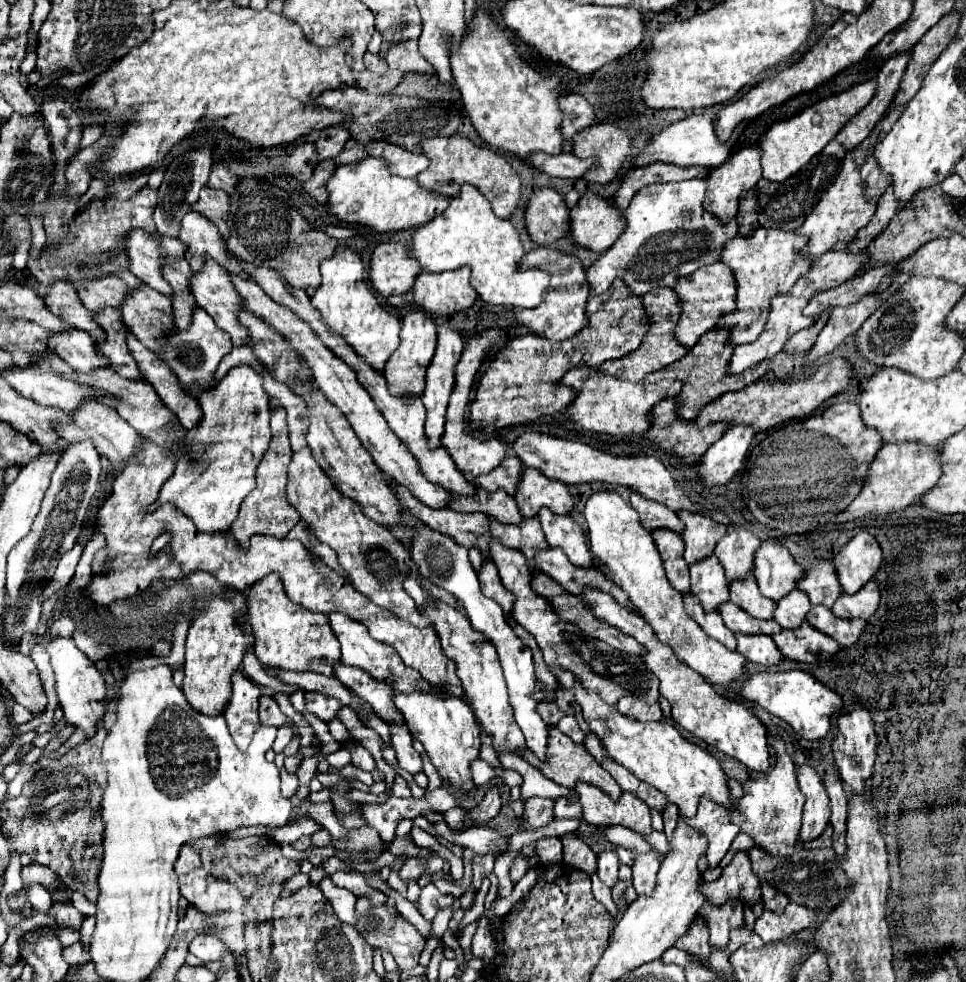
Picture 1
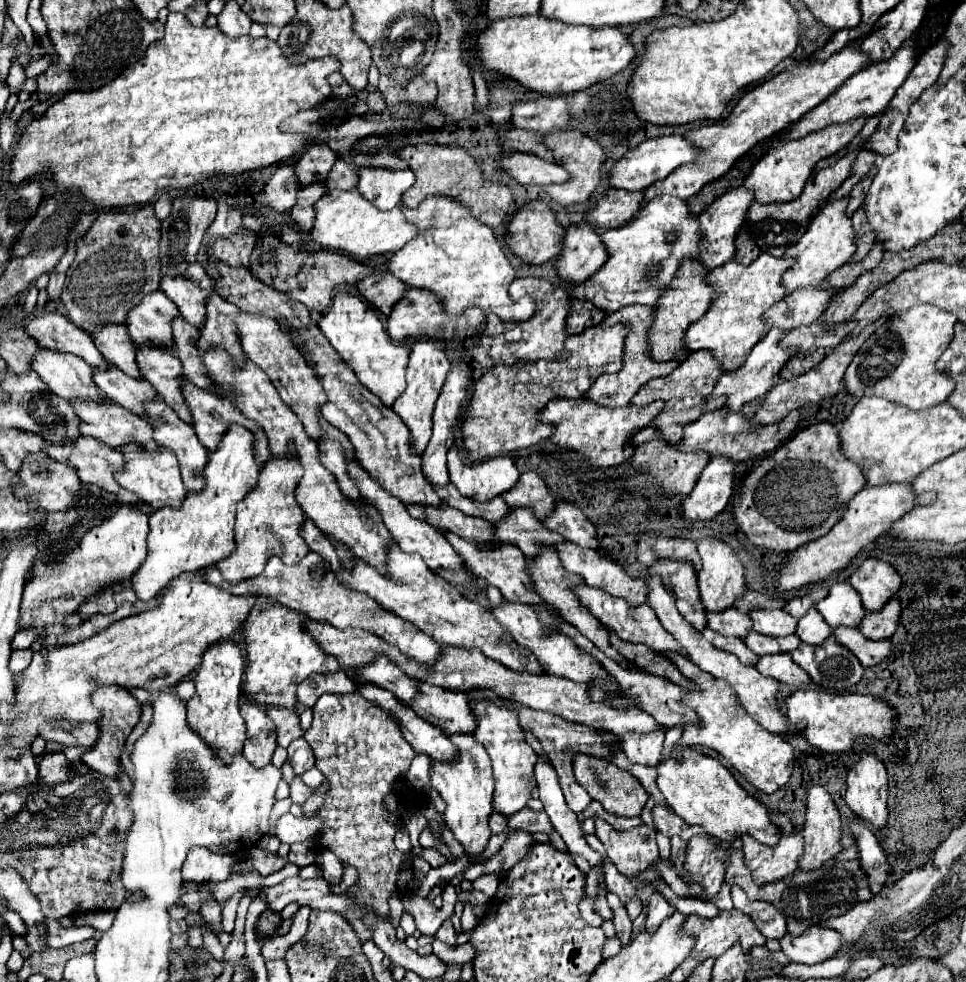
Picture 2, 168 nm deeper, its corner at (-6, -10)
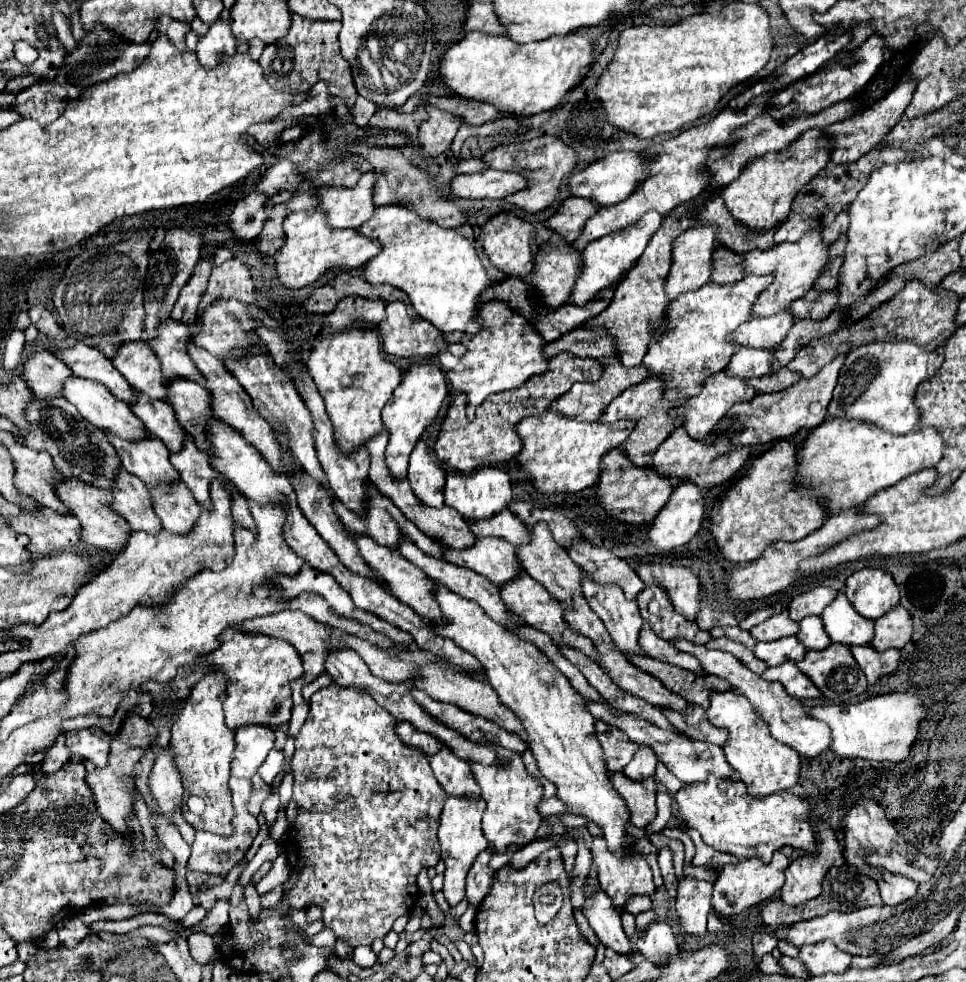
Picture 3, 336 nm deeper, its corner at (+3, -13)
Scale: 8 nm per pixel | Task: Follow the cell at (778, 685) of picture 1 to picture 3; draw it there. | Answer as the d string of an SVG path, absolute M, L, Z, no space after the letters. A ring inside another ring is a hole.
M892 692L884 696L872 696L864 702L854 704L812 706L808 708L808 716L818 718L830 726L832 730L830 750L840 758L902 762L918 736L918 724L926 718L926 712L918 698L902 692L900 694Z

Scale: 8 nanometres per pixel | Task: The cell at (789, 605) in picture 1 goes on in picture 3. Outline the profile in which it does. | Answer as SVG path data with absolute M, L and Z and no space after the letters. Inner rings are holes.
M806 616L798 622L800 630L796 634L796 638L808 648L808 650L824 650L830 646L830 638L826 636L824 628L822 628L822 620L820 616Z

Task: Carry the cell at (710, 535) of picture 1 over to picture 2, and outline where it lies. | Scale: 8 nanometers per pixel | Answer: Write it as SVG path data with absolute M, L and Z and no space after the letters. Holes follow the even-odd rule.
M703 539L697 543L699 555L703 561L703 569L699 573L699 597L707 613L721 613L729 607L735 605L737 599L743 597L745 593L745 579L743 579L743 565L737 559L735 551L717 539Z

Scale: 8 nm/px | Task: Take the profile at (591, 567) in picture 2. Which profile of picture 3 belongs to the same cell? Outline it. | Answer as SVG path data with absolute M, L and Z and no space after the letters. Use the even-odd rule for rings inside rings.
M582 578L582 594L586 596L590 608L604 622L612 642L620 650L642 654L638 646L642 616L638 612L636 598L630 600L624 596L622 588L612 584L598 584L592 578Z

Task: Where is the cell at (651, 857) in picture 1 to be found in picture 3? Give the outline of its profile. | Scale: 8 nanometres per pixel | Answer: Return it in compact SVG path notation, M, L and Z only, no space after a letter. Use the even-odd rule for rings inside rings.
M654 920L646 930L642 930L642 934L636 940L636 948L644 958L648 958L654 964L662 964L662 960L668 954L678 952L678 944L666 920Z

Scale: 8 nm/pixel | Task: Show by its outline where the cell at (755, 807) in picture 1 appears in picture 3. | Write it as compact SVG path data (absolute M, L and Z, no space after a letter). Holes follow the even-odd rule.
M778 850L778 852L774 852L770 864L762 864L758 860L758 856L752 856L742 862L724 866L718 880L714 882L712 908L718 910L722 916L730 916L730 914L740 914L742 910L746 910L750 906L758 906L758 904L774 898L776 892L780 892L780 888L784 884L784 868L788 866L788 862L790 860ZM730 906L734 906L736 910L730 910Z

